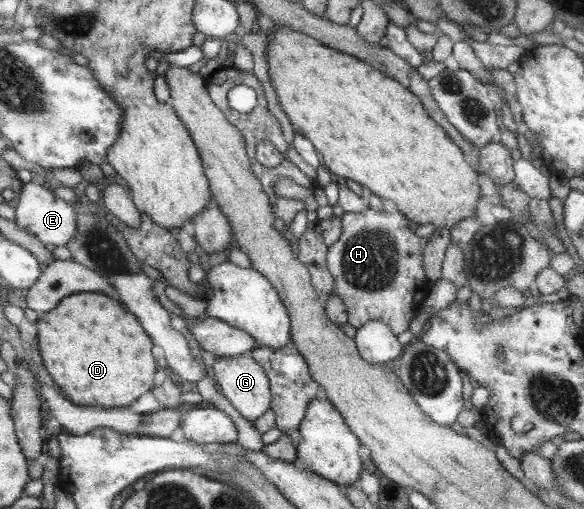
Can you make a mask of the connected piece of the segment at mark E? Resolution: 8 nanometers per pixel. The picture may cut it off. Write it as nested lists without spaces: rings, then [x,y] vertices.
[[[35,179],[25,185],[20,205],[16,208],[17,221],[22,229],[39,237],[49,247],[64,247],[70,245],[78,235],[78,213],[74,204],[56,197],[49,185]]]

